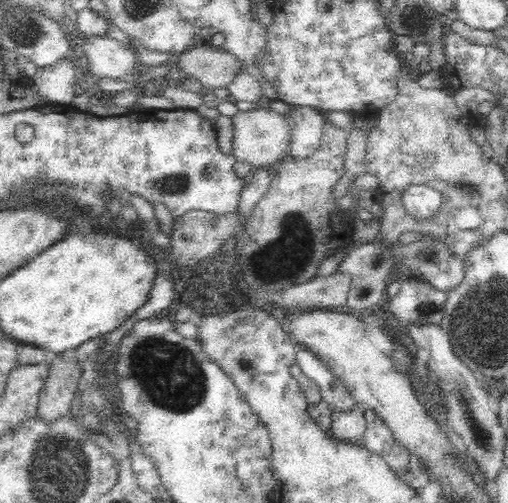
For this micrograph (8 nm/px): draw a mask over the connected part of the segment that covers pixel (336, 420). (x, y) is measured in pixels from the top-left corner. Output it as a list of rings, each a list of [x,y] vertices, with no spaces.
[[[355,402],[351,411],[332,412],[329,430],[339,440],[359,442],[366,430],[367,420],[363,404]]]

